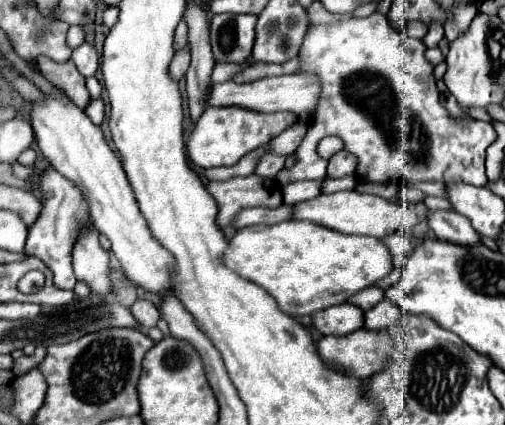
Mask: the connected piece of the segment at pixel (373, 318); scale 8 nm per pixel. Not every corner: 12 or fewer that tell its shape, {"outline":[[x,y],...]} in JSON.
{"outline":[[383,299],[365,313],[365,329],[379,331],[397,323],[401,311]]}

